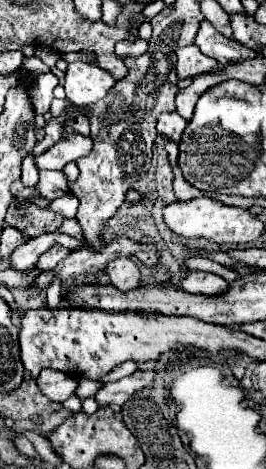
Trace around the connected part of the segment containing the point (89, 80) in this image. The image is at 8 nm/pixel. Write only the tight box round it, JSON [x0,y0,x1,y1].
[64,61,116,107]

